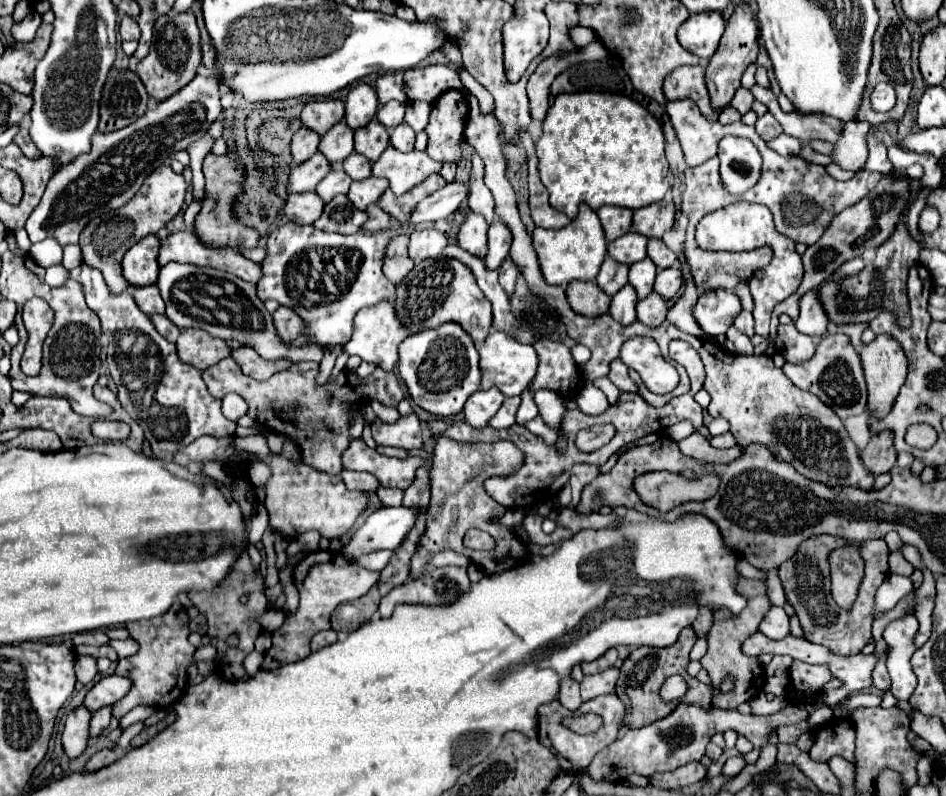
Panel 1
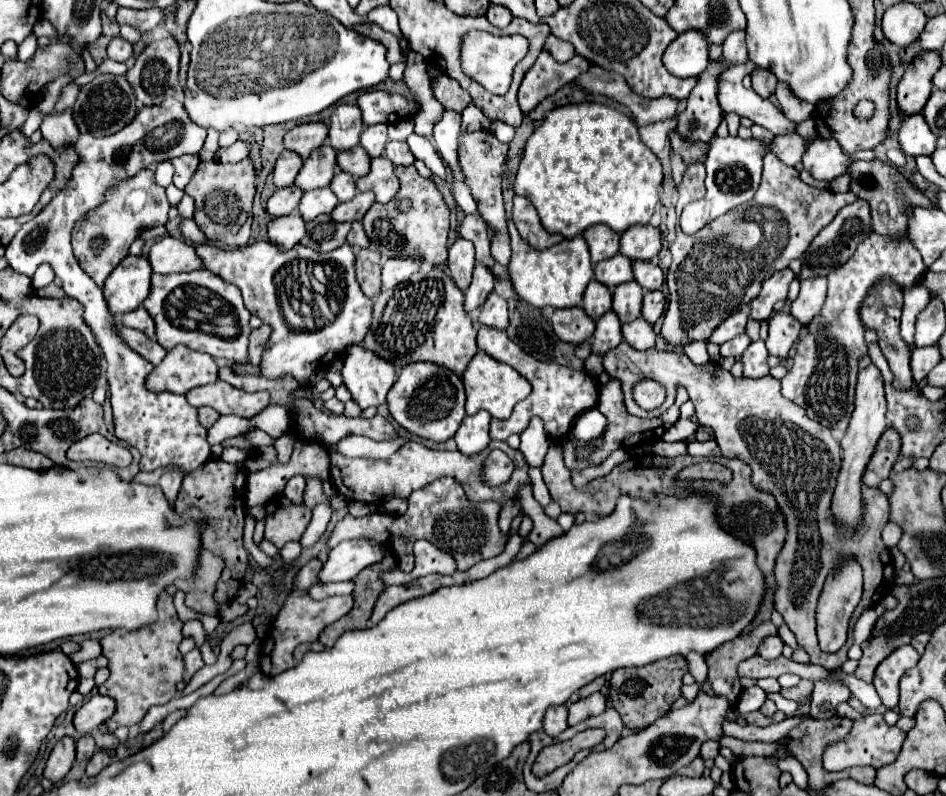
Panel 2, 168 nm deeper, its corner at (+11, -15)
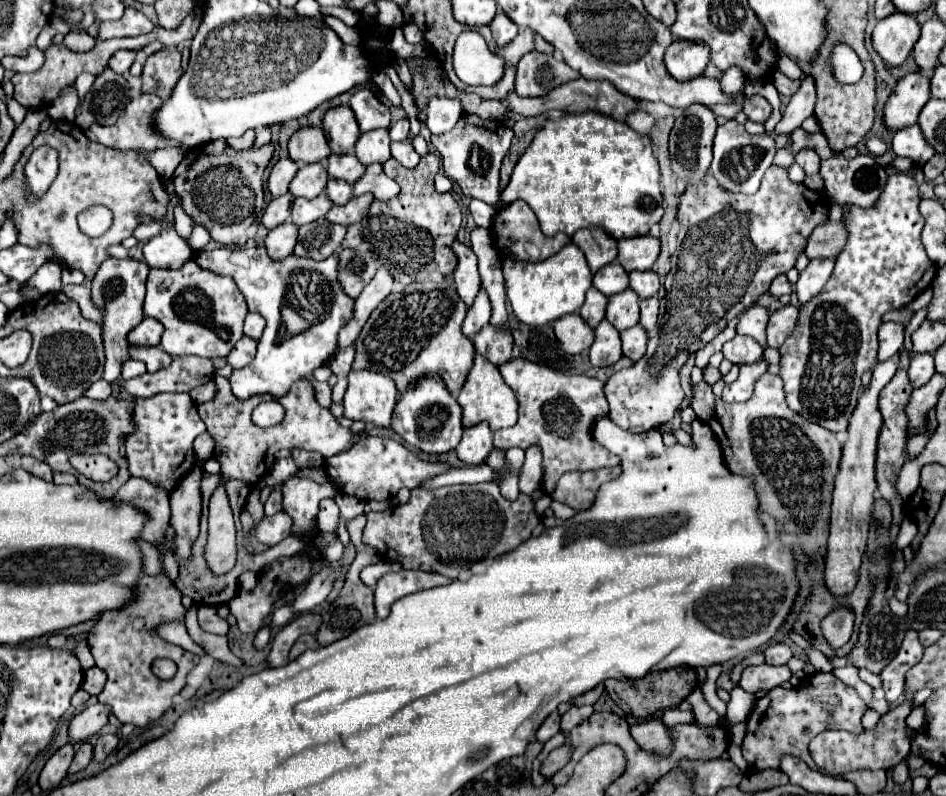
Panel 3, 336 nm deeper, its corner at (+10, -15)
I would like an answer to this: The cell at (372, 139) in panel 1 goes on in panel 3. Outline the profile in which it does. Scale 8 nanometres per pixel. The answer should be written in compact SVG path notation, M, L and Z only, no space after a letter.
M331 154L327 158L327 172L333 178L341 178L349 184L355 184L357 178L365 172L365 166L357 160L355 154L343 154L343 156Z

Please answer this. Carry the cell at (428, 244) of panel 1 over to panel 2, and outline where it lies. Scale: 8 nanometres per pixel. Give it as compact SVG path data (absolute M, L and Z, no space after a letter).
M390 258L382 266L382 290L394 288L396 284L408 280L414 272L418 272L422 266L416 258Z

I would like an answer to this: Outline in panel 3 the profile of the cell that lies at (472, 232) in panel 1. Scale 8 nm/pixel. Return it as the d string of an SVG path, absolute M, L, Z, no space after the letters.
M461 242L453 244L453 252L457 256L457 268L453 272L457 294L467 306L471 306L477 296L477 290L481 288L481 278L477 272L477 256L469 246Z

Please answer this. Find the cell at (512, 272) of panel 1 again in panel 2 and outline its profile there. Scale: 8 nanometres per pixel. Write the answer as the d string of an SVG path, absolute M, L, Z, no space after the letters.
M492 292L488 296L486 304L478 312L476 326L488 326L488 328L506 330L508 328L508 304L506 304L506 300Z

